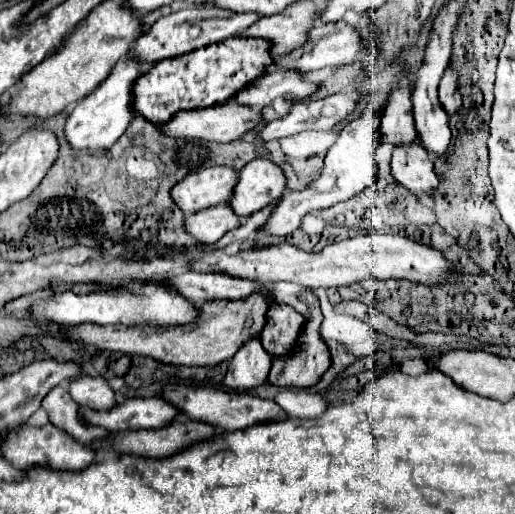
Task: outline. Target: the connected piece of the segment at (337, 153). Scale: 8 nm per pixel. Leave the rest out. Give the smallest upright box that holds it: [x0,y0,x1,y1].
[259,112,381,236]

